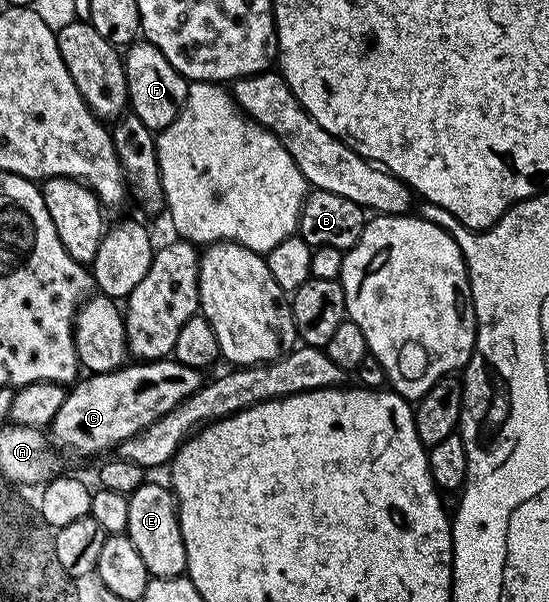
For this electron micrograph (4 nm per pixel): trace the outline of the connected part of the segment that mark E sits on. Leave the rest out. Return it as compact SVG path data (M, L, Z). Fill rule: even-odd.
M144 481L129 496L129 521L125 534L133 541L141 561L145 561L148 576L156 579L177 579L187 570L185 541L181 537L179 509L170 486Z

